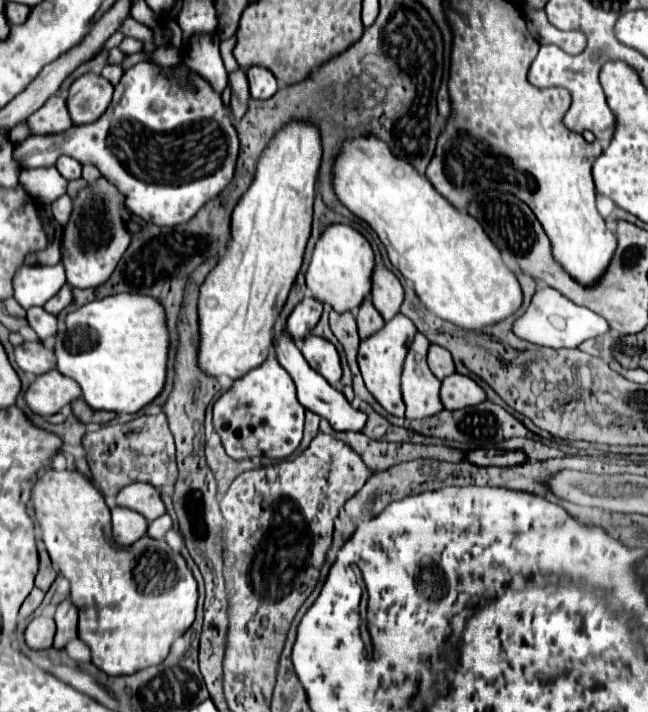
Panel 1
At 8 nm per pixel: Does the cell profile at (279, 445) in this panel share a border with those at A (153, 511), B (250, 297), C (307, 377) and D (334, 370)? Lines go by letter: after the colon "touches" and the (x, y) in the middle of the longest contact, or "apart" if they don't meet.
A: apart
B: touches (253, 369)
C: touches (291, 379)
D: apart

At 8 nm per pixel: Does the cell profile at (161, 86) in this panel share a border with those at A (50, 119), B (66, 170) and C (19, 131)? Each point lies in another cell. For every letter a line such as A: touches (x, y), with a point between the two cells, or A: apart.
A: touches (53, 133)
B: touches (69, 157)
C: touches (23, 140)

